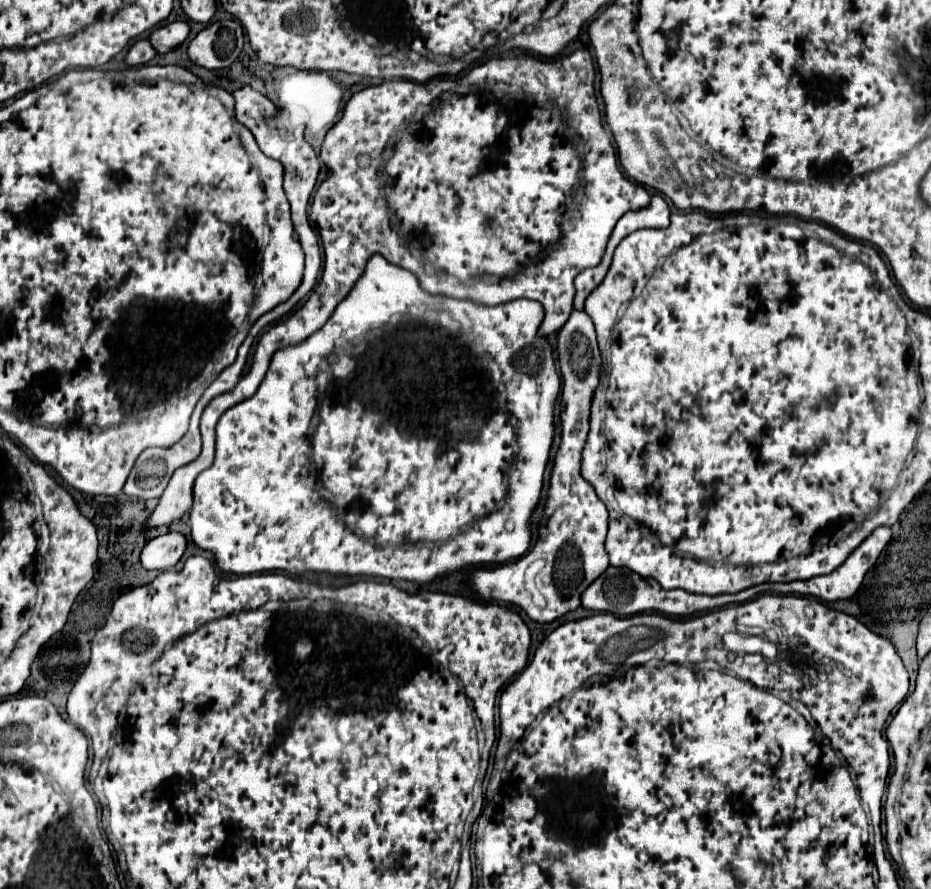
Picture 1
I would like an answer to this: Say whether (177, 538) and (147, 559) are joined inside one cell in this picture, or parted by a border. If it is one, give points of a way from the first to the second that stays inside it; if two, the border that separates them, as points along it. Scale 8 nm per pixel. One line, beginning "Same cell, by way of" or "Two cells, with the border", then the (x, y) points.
Same cell, by way of (162, 552)

